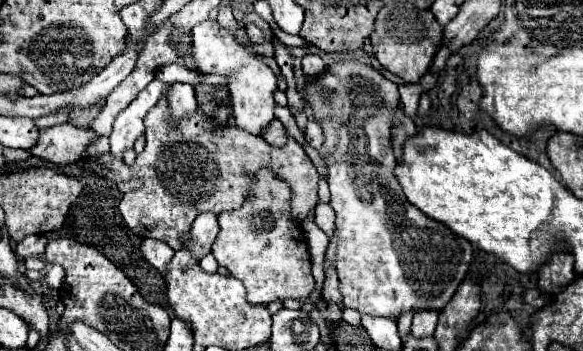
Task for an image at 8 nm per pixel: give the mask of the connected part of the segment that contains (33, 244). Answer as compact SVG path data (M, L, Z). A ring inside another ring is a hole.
M28 236L18 244L18 256L28 258L28 256L42 256L46 248L46 236Z

